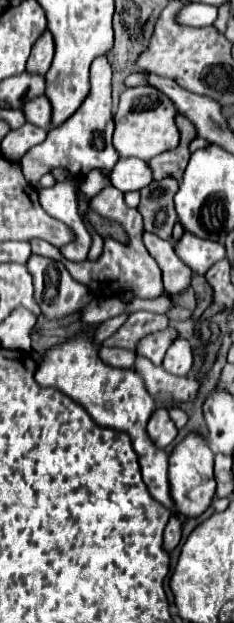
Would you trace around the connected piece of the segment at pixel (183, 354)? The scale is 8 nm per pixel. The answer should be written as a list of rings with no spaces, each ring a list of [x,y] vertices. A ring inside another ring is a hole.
[[[176,339],[172,343],[172,347],[166,351],[162,367],[164,369],[184,369],[184,375],[186,375],[190,371],[190,365],[192,365],[192,347],[190,347],[190,343],[186,339]]]

